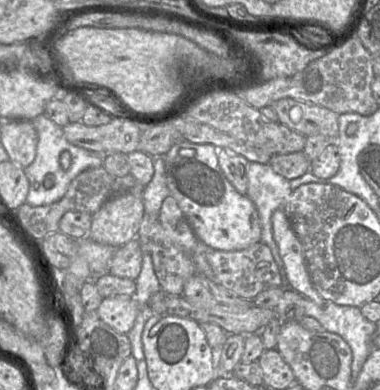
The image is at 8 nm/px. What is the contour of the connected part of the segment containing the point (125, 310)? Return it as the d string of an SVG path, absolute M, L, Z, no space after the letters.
M118 295L103 298L96 312L115 331L127 334L134 326L138 310L134 296Z

